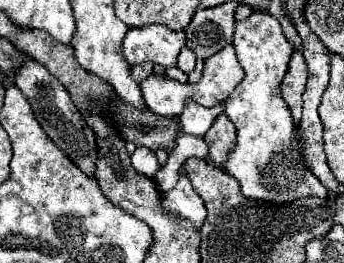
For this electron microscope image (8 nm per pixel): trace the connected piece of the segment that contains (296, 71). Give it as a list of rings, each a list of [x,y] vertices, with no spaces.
[[[295,50],[289,62],[289,70],[281,82],[281,96],[287,102],[295,124],[299,124],[301,120],[301,94],[305,90],[305,82],[307,82],[307,64],[303,54]]]

